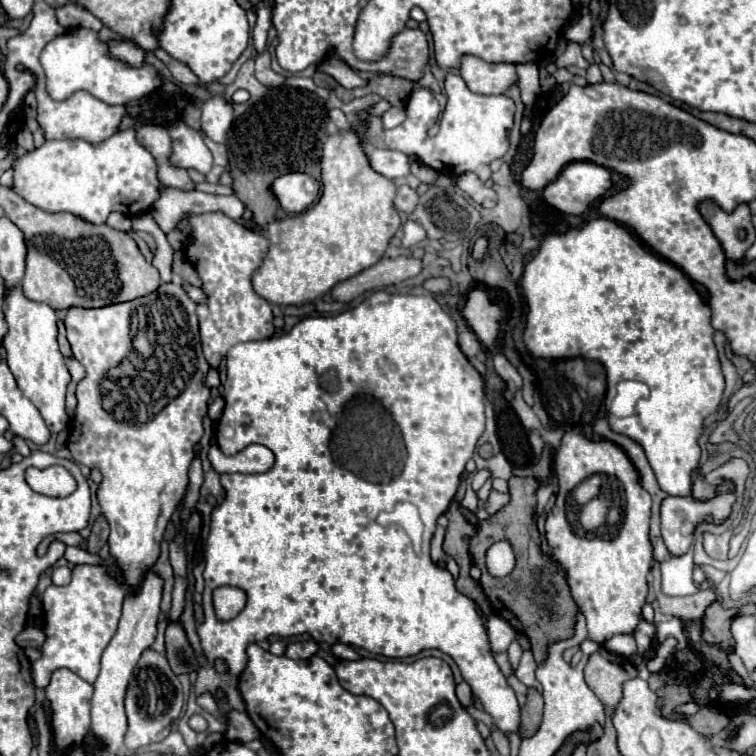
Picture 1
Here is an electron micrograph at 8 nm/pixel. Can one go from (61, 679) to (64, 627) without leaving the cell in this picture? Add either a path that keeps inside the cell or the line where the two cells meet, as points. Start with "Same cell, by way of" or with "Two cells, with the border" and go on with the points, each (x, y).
Two cells, with the border (45, 689), (49, 684), (52, 672), (60, 668), (69, 668), (72, 672), (76, 672), (82, 680), (93, 685)

